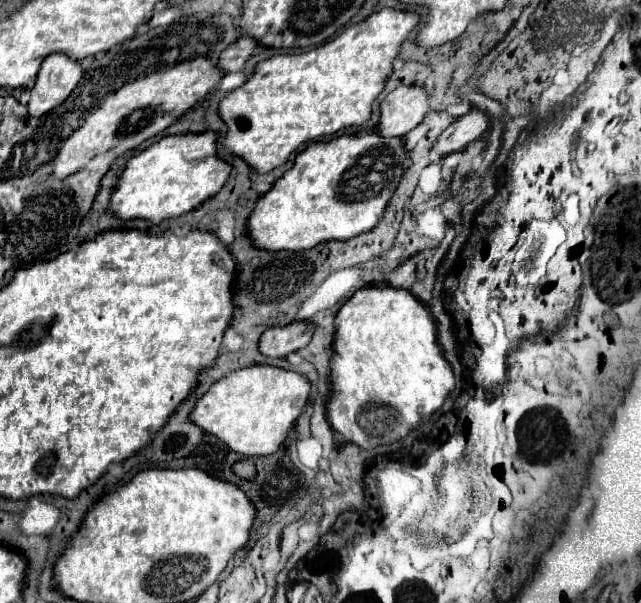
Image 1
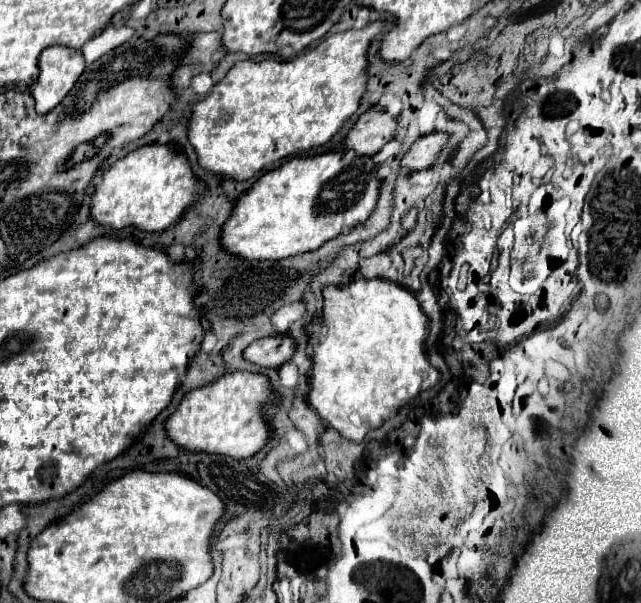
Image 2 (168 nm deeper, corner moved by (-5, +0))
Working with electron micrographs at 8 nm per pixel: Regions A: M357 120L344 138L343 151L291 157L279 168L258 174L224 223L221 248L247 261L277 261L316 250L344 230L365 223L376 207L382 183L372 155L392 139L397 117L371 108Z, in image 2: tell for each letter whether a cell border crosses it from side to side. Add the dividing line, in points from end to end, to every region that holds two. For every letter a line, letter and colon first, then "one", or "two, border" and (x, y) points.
A: two, border (343, 151), (351, 149), (356, 154), (371, 156)

